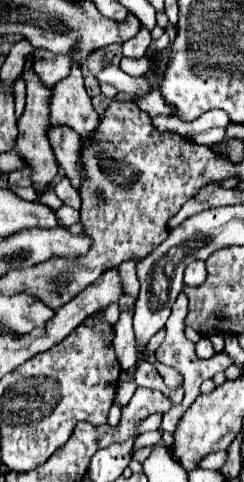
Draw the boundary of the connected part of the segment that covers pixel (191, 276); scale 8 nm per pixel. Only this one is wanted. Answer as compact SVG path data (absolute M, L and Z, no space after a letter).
M195 261L195 263L191 263L191 265L187 265L187 269L185 269L185 285L189 285L189 287L197 287L197 285L201 285L203 281L205 281L205 277L207 277L207 269L205 269L205 261Z

